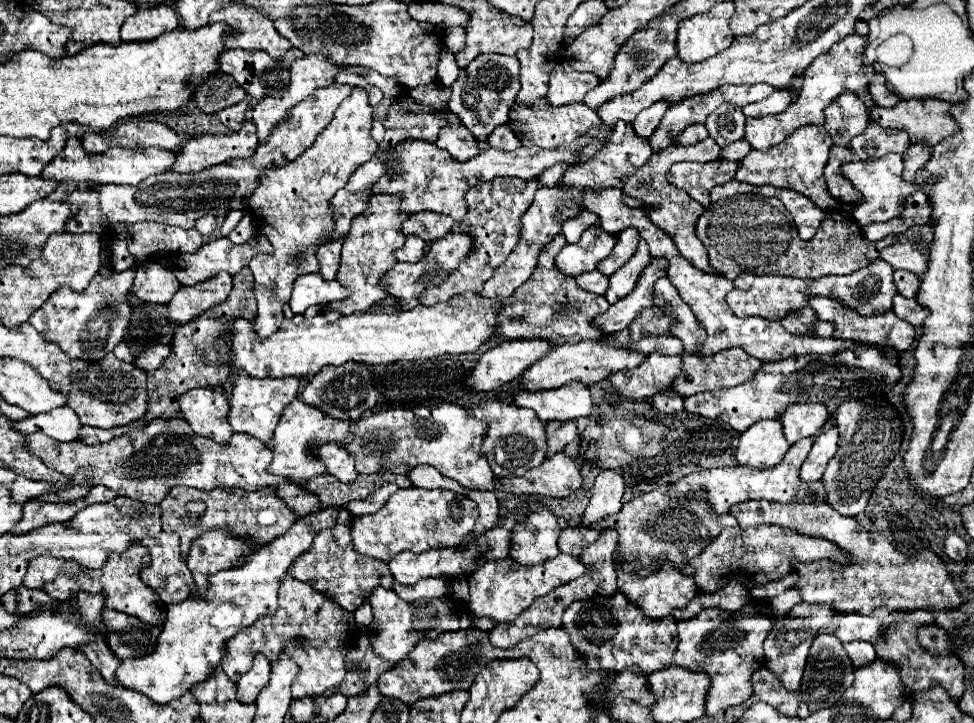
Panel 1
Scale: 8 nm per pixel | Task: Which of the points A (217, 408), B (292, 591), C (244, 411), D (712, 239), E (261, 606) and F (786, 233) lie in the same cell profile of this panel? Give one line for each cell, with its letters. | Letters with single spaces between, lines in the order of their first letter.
A
B
C
D F
E

